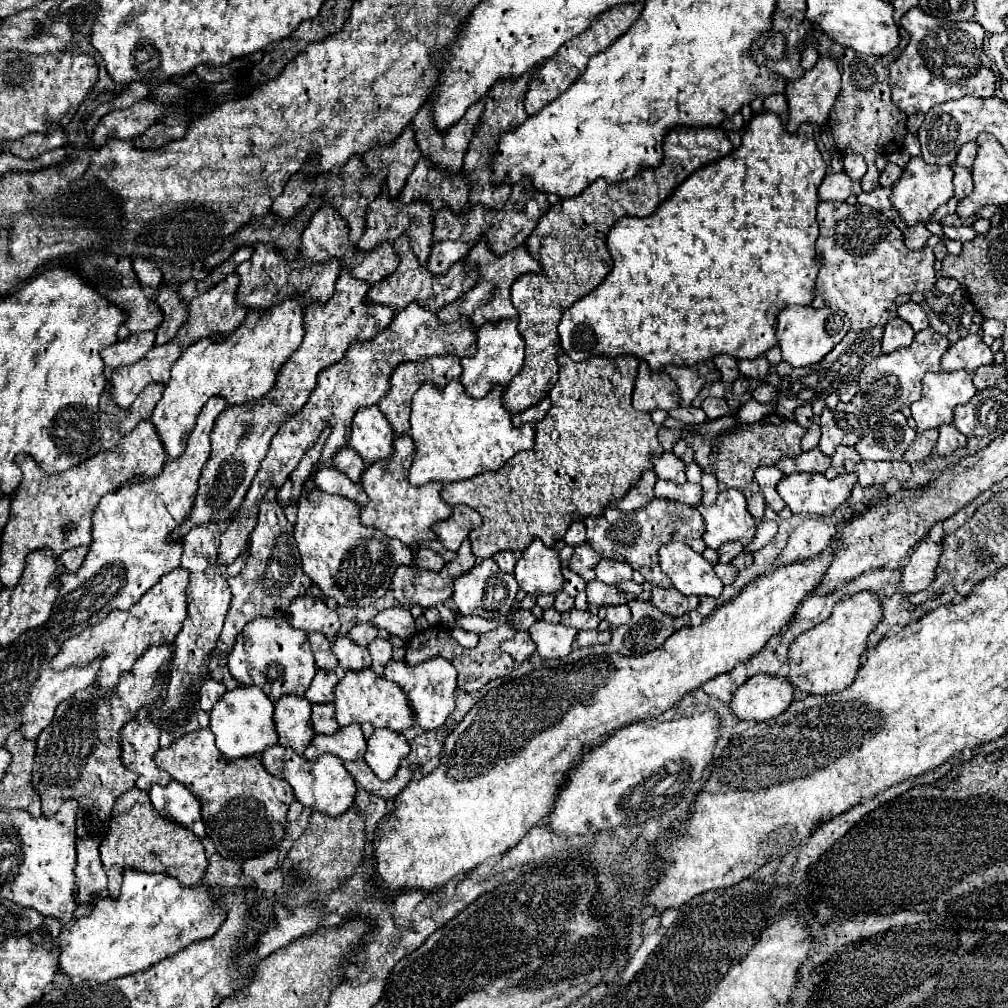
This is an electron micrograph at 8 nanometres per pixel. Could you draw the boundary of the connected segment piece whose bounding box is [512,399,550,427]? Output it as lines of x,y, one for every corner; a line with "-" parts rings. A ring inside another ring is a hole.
544,399
544,401
540,401
538,405
534,405
534,407
522,411
522,413
514,415
514,417
512,417
512,423
514,423
516,427
518,427
518,425
524,425
524,423
538,423
540,419
544,419
544,415
548,413
548,409
550,409
550,399

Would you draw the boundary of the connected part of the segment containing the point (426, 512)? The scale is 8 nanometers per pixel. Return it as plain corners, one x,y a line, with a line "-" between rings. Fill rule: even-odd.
398,435
394,441
394,453
392,457
370,465
362,473
362,489
368,495
368,503
360,507
360,521
362,525
370,525
380,529
384,535
400,539
404,545
416,545
422,541
434,539
434,531
430,529
432,523
442,521
452,513
452,507
448,507
440,499
442,483
426,483
422,487
412,487
408,479
408,467
412,463
412,439
408,435

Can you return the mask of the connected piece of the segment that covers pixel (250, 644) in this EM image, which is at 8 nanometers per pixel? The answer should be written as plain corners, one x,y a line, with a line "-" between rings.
258,617
248,623
238,635
228,655
228,669
240,685
260,687
276,703
284,695
304,697
308,685
314,679
316,663
306,631
294,629
286,617

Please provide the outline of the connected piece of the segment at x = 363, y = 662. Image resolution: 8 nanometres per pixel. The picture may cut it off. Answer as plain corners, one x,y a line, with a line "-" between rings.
338,635
332,643
332,651
338,657
340,667
346,671
358,671
372,665
368,649
356,645
348,635

